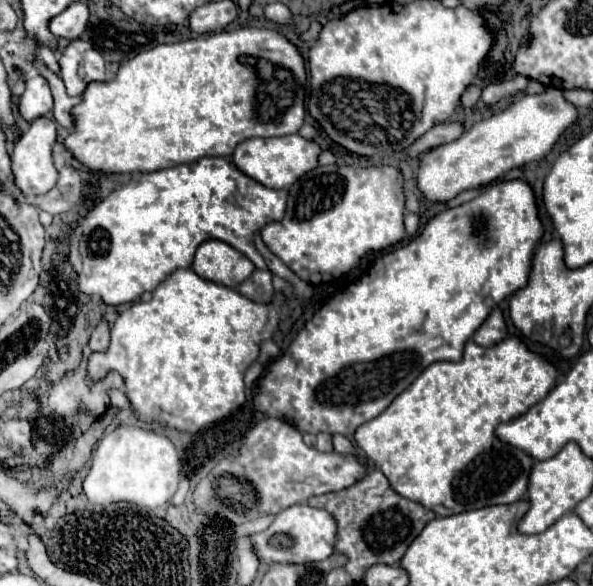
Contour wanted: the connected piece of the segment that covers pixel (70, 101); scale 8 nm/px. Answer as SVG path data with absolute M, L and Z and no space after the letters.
M36 62L36 66L40 68L40 74L42 74L44 78L48 78L48 84L50 84L50 88L52 88L52 96L54 96L54 102L56 102L56 104L54 104L54 118L56 118L56 122L58 122L60 126L72 130L72 128L74 128L72 108L80 102L80 98L68 96L62 80L60 80L56 74L52 74L48 68L44 68L44 66L38 64L38 62Z

